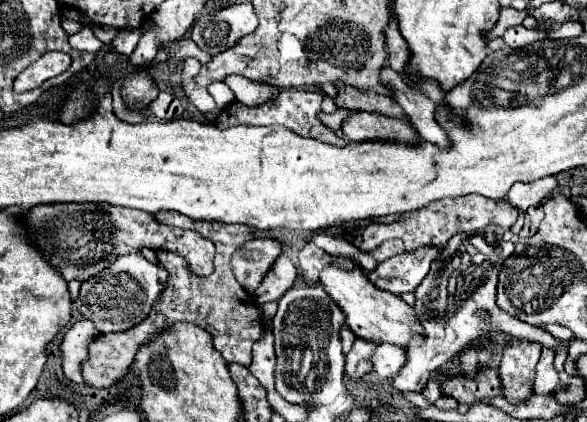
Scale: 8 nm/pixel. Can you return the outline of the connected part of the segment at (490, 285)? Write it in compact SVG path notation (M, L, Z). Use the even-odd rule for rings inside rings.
M497 240L497 248L491 254L491 264L485 262L485 266L479 266L477 270L477 280L471 278L473 288L469 288L469 297L459 304L445 304L441 300L445 300L445 288L437 286L429 280L429 276L425 278L425 282L421 282L421 286L417 286L415 290L415 314L417 320L423 326L423 336L415 336L409 346L407 346L407 364L399 370L397 378L393 380L393 386L403 394L403 392L421 392L429 380L429 376L441 368L443 364L447 364L455 354L459 354L461 350L465 350L473 340L487 336L489 332L505 332L511 336L519 336L519 338L537 338L537 342L541 342L543 346L549 348L557 348L559 342L545 330L535 328L531 324L525 324L517 318L513 318L511 314L503 312L497 304L495 304L495 296L497 296L497 276L499 276L499 268L503 266L503 262L513 254L513 244L511 242L503 242ZM431 298L437 298L435 302L439 306L431 306ZM485 310L489 314L489 320L483 320L477 312Z

